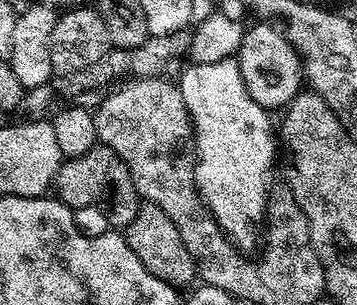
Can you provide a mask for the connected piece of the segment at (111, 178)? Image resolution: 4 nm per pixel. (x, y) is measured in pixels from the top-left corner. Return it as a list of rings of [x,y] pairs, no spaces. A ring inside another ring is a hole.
[[[98,144],[90,148],[90,152],[77,158],[69,158],[61,165],[60,171],[56,173],[54,194],[64,205],[72,207],[73,211],[81,212],[80,210],[86,209],[87,206],[102,201],[111,186],[112,210],[120,224],[127,223],[130,215],[139,212],[142,205],[141,196],[136,191],[130,172],[124,169],[117,154],[110,147]]]

